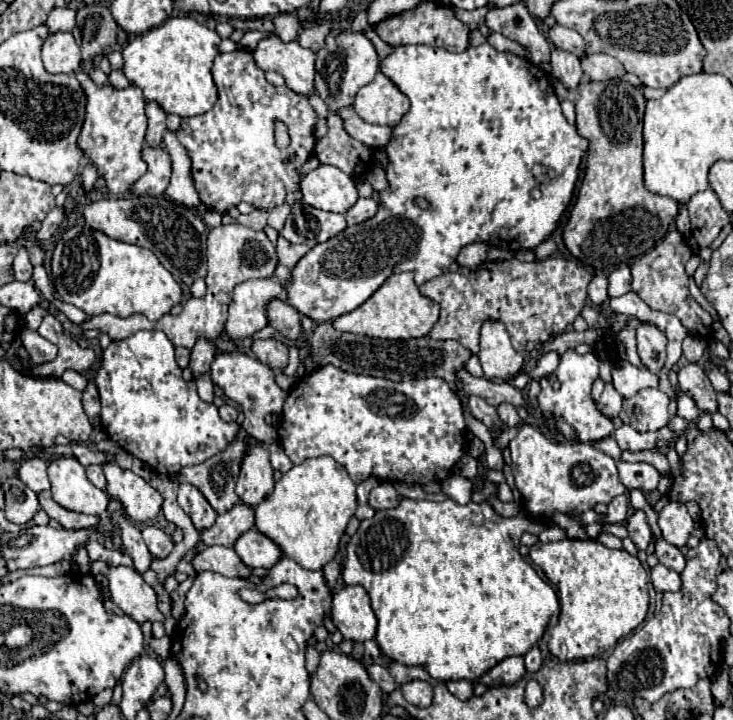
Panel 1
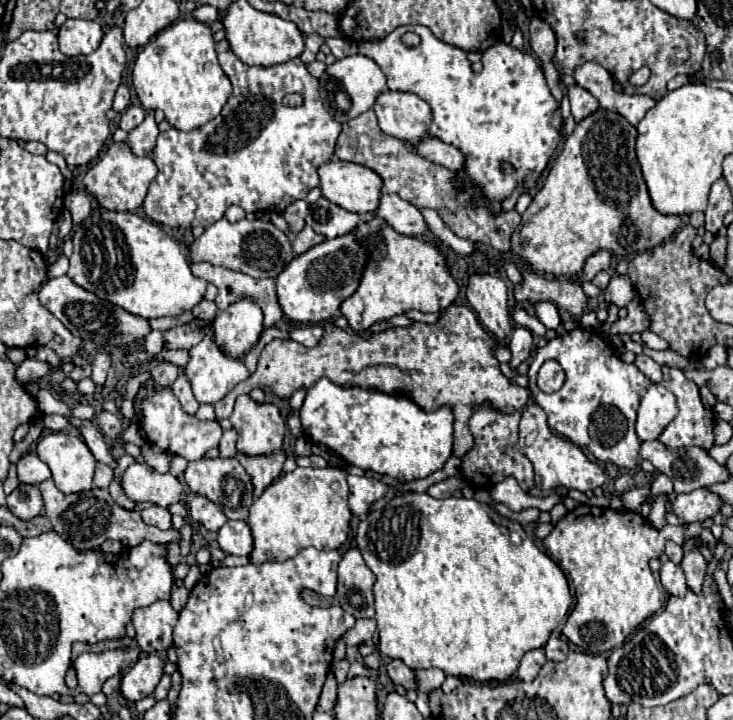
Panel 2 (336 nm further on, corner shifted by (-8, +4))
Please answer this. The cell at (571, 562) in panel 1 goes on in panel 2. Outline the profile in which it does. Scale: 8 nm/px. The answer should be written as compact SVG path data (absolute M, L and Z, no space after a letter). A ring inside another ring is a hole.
M578 505L574 511L566 513L552 529L552 533L542 541L544 549L548 555L572 577L574 589L576 589L576 605L572 613L568 615L568 621L562 629L562 633L578 647L582 647L586 653L606 653L612 651L614 647L620 647L630 633L636 631L636 627L652 617L656 611L662 609L662 597L664 591L656 583L648 561L654 557L660 557L664 553L664 543L672 540L679 545L683 545L688 537L700 535L703 527L700 522L682 526L672 526L667 524L662 529L652 527L652 523L642 517L636 511L616 511L616 509L600 509L600 507L590 507L590 505Z

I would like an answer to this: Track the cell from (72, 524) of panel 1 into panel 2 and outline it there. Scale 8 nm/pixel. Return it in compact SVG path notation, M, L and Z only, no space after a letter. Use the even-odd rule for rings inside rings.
M52 479L42 481L38 485L38 489L44 499L44 513L50 519L54 531L64 541L68 541L70 545L74 545L78 549L96 549L106 539L120 541L124 547L134 547L142 539L150 539L150 541L158 541L158 543L178 543L182 539L174 529L162 531L158 527L146 525L138 511L128 511L128 509L120 507L106 489L94 487L94 489L76 493L76 495L66 495L60 489L56 489Z

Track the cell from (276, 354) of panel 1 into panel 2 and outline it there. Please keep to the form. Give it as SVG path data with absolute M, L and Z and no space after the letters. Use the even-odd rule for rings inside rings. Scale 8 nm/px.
M454 303L450 307L446 307L442 311L440 319L432 325L414 321L408 327L392 327L392 329L380 331L368 339L354 335L354 333L346 333L340 327L328 327L324 333L324 339L314 349L308 349L308 347L304 347L296 341L290 341L290 339L274 339L260 353L258 369L246 381L238 383L222 401L218 401L214 405L216 421L228 419L236 397L242 393L250 393L254 387L268 387L276 397L290 399L296 389L308 389L318 379L328 377L330 381L334 381L340 387L362 387L362 389L374 389L374 391L382 391L382 393L406 395L424 411L434 411L434 409L440 409L442 405L450 405L452 413L454 413L454 455L464 457L474 447L472 433L468 431L468 419L472 417L472 413L478 407L488 403L496 411L514 413L514 411L522 411L530 399L528 389L514 385L510 379L506 379L500 373L500 363L494 357L496 347L498 347L498 341L494 337L490 337L490 333L480 325L474 311L468 305L454 305Z

